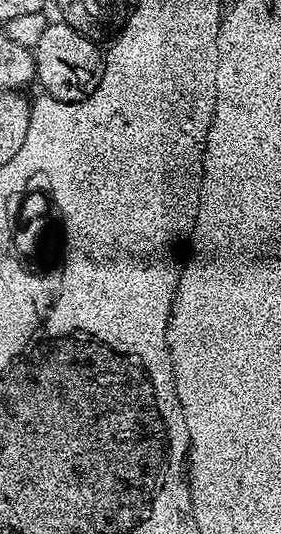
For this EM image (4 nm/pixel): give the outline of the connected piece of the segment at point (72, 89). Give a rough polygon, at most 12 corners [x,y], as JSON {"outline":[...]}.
{"outline":[[62,21],[33,50],[38,86],[81,101],[101,81],[104,52]]}

